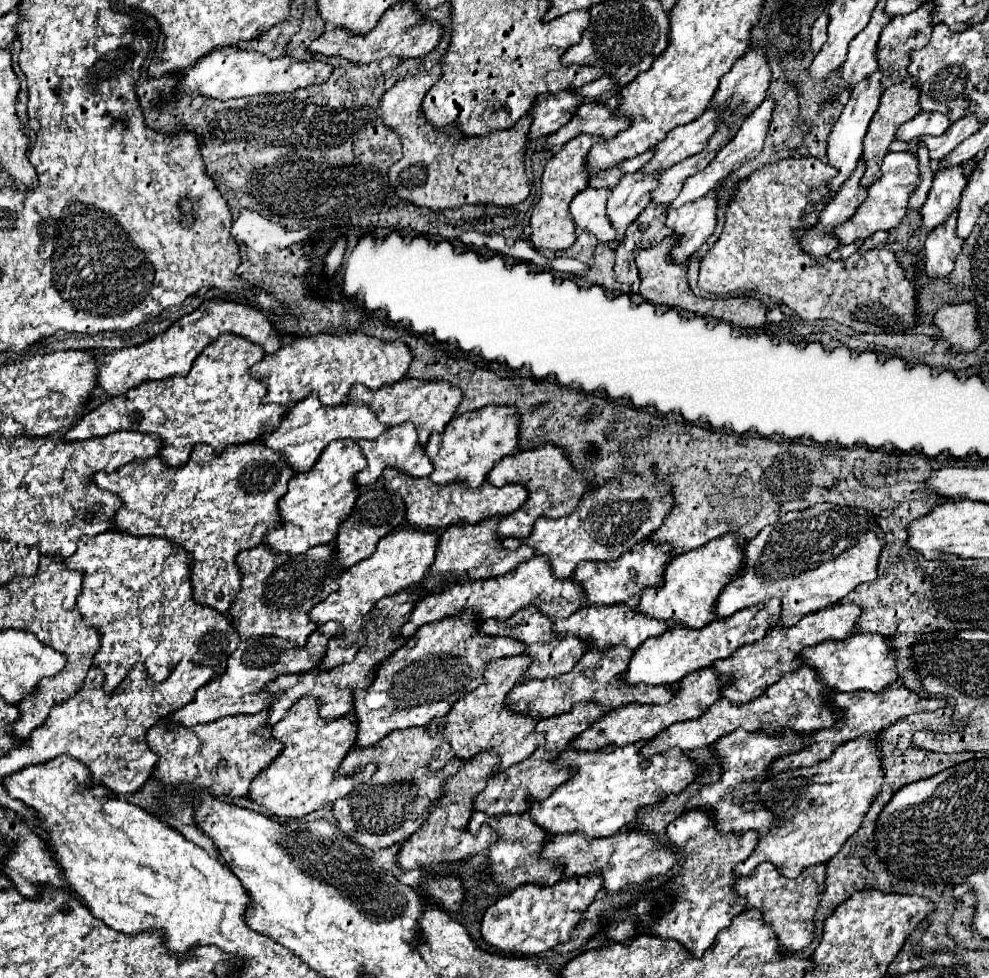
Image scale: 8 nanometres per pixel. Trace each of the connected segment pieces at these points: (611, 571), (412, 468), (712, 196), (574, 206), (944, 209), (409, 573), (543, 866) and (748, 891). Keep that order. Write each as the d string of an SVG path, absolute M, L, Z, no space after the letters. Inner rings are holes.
M644 542L642 546L622 554L618 560L612 562L580 562L574 580L584 586L586 590L586 604L620 604L626 602L630 608L636 608L640 602L640 594L648 586L660 586L664 582L666 564L672 560L672 546Z
M412 422L392 426L374 440L358 440L358 446L362 448L362 452L366 454L366 460L368 460L368 466L356 476L356 482L360 486L374 484L382 476L384 468L398 468L398 470L402 470L410 476L428 476L428 474L432 474L432 462L426 456L424 448L418 444L416 426L412 426Z
M722 184L712 188L704 198L698 198L696 202L688 202L680 208L670 208L666 226L670 226L674 230L674 236L680 238L672 252L672 258L676 262L688 260L696 248L700 248L714 232L720 188Z
M586 188L570 204L572 218L576 222L578 230L588 230L594 234L600 242L614 242L616 240L616 230L612 222L608 222L606 216L606 202L608 202L610 190L594 190Z
M962 166L942 168L934 174L932 188L920 210L924 218L924 228L928 232L934 230L940 222L944 222L952 214L952 210L960 204L960 194L964 186L966 186L966 176L962 172Z
M404 528L390 532L378 542L376 552L358 562L356 566L350 566L342 578L340 578L340 590L332 592L324 602L316 604L310 610L310 618L318 624L324 624L328 620L336 620L344 626L344 638L332 638L328 644L328 652L324 660L318 664L320 670L330 670L334 666L340 666L344 662L352 662L354 654L364 646L366 638L366 620L368 614L374 610L376 602L384 596L392 596L400 590L406 590L418 582L424 580L426 572L430 570L430 564L436 560L436 546L440 536L432 530L420 530L420 528Z
M476 812L468 824L468 832L476 834L482 824L488 824L498 832L498 840L490 846L490 876L482 878L482 890L490 896L498 894L500 890L514 890L522 884L542 884L542 886L552 886L560 880L560 866L552 866L552 862L544 862L540 858L540 846L548 838L544 838L544 830L528 818L528 812L522 814L500 814L500 816L488 816L484 812Z
M762 862L756 868L756 874L750 874L748 878L740 878L736 882L736 892L746 898L746 910L756 908L764 912L764 920L774 928L784 950L800 952L814 940L814 914L824 894L824 876L826 864L810 866L798 878L790 880L776 866Z

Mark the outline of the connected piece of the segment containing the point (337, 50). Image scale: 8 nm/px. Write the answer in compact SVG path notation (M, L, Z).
M396 2L388 14L378 22L374 30L364 36L348 34L348 30L328 30L318 40L310 44L310 52L324 56L342 56L352 62L374 62L386 56L402 56L402 58L422 58L432 52L442 38L442 26L426 18L426 14L416 14L416 6L412 2Z

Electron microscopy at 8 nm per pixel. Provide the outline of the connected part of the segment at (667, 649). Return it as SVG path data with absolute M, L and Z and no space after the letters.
M780 598L762 602L760 606L744 608L732 614L732 618L720 618L700 630L684 630L684 626L674 626L658 638L648 638L632 656L628 672L622 676L628 684L676 684L684 676L696 672L698 668L708 668L716 660L730 658L740 646L762 640L768 630L776 624L780 616Z

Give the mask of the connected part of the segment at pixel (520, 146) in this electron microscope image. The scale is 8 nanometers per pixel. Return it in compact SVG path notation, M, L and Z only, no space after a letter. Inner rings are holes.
M440 70L436 74L418 74L398 80L382 98L382 120L386 126L398 132L404 158L390 168L390 182L402 200L416 206L426 206L432 210L458 208L464 204L498 204L516 206L524 202L530 194L530 182L524 168L524 154L528 142L530 116L524 116L508 130L494 130L486 136L464 136L460 130L446 128L434 130L434 126L424 118L420 110L428 90L440 80Z

